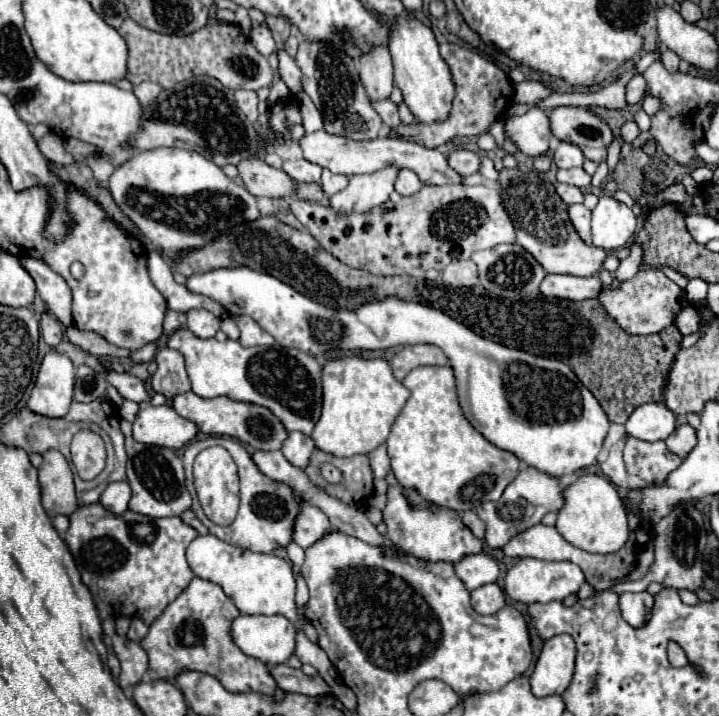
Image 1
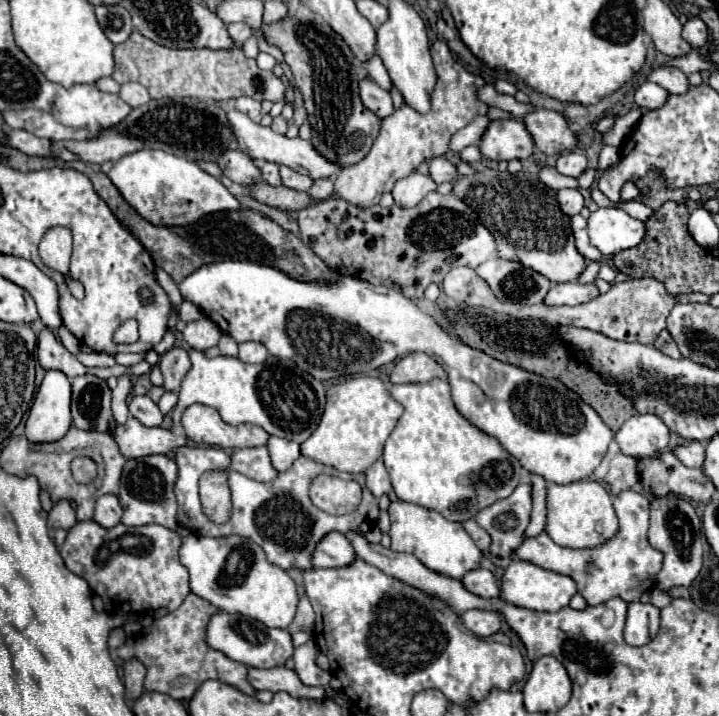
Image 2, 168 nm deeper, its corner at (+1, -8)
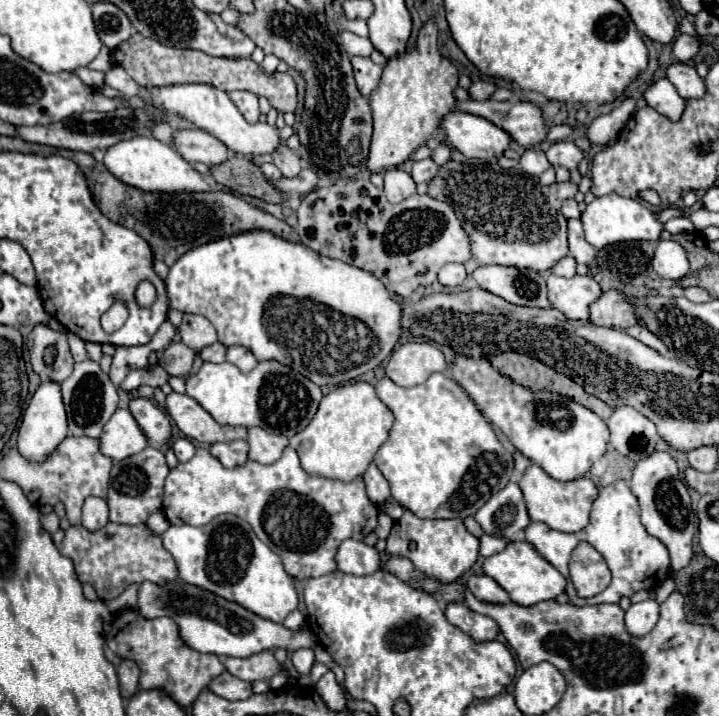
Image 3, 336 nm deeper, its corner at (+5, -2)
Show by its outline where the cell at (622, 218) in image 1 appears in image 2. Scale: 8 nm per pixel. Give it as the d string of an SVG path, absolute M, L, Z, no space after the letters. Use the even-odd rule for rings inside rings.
M599 208L589 216L591 244L605 256L611 258L619 250L637 246L645 234L641 220L631 218L621 208Z

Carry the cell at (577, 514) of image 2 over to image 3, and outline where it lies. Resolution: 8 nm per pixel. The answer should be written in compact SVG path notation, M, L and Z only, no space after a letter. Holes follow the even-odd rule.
M531 464L519 480L519 488L525 496L527 512L533 522L545 522L559 532L579 532L587 526L591 504L597 496L597 486L589 478L577 478L571 482L559 482L543 472L537 464Z

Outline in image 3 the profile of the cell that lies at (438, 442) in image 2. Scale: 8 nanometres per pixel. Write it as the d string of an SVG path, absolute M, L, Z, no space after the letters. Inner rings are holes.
M431 374L427 382L403 388L391 378L381 378L375 386L377 398L393 412L395 422L389 440L375 454L375 464L391 486L391 496L419 518L469 518L499 490L513 474L513 456L503 446L491 424L477 410L465 390L447 374Z

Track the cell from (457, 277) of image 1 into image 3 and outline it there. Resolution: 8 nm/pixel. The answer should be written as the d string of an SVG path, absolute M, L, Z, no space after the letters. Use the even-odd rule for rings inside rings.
M445 264L439 270L439 282L447 288L463 286L467 282L467 272L465 272L463 264Z

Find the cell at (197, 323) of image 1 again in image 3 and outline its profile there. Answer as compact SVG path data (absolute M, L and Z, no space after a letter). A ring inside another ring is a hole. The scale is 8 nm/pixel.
M185 314L183 322L179 326L179 334L181 340L193 348L193 350L201 350L205 346L211 346L217 342L217 332L213 328L213 324L205 318L205 316L195 316L195 314Z

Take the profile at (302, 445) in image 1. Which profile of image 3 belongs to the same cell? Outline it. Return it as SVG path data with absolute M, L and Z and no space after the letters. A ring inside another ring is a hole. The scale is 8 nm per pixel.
M251 428L249 430L249 458L259 464L273 464L279 460L283 448L289 444L289 440L281 434L269 434L263 428Z

